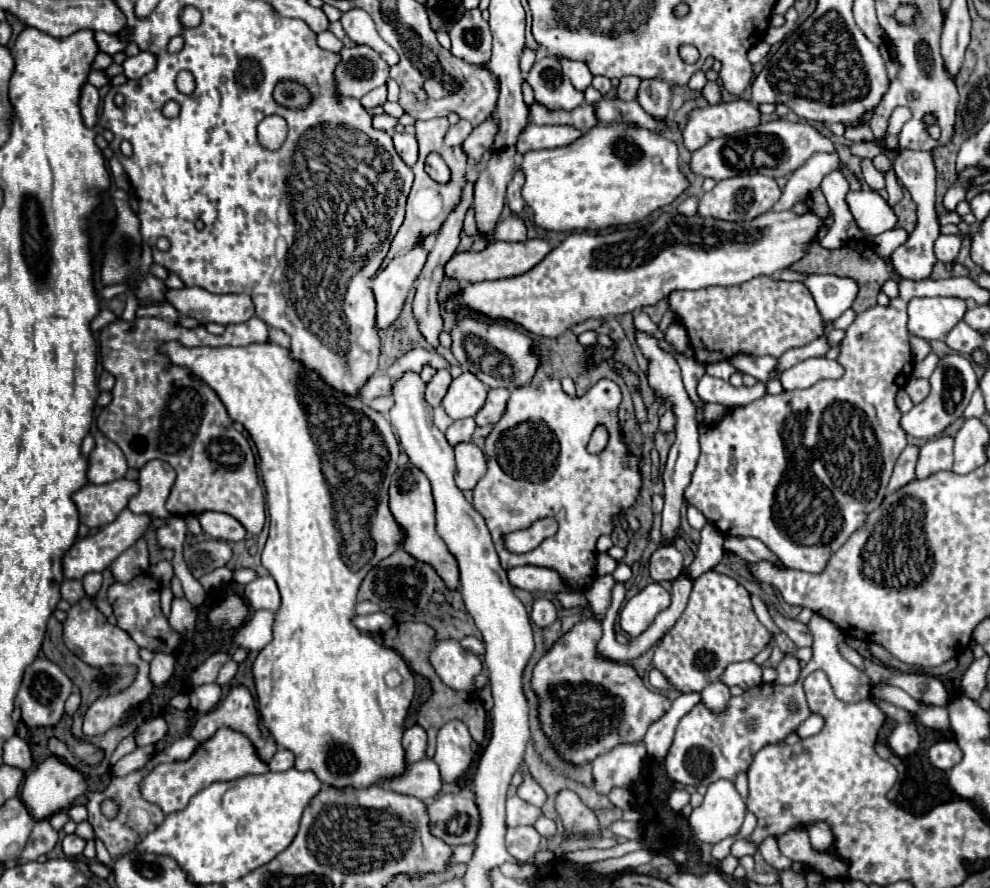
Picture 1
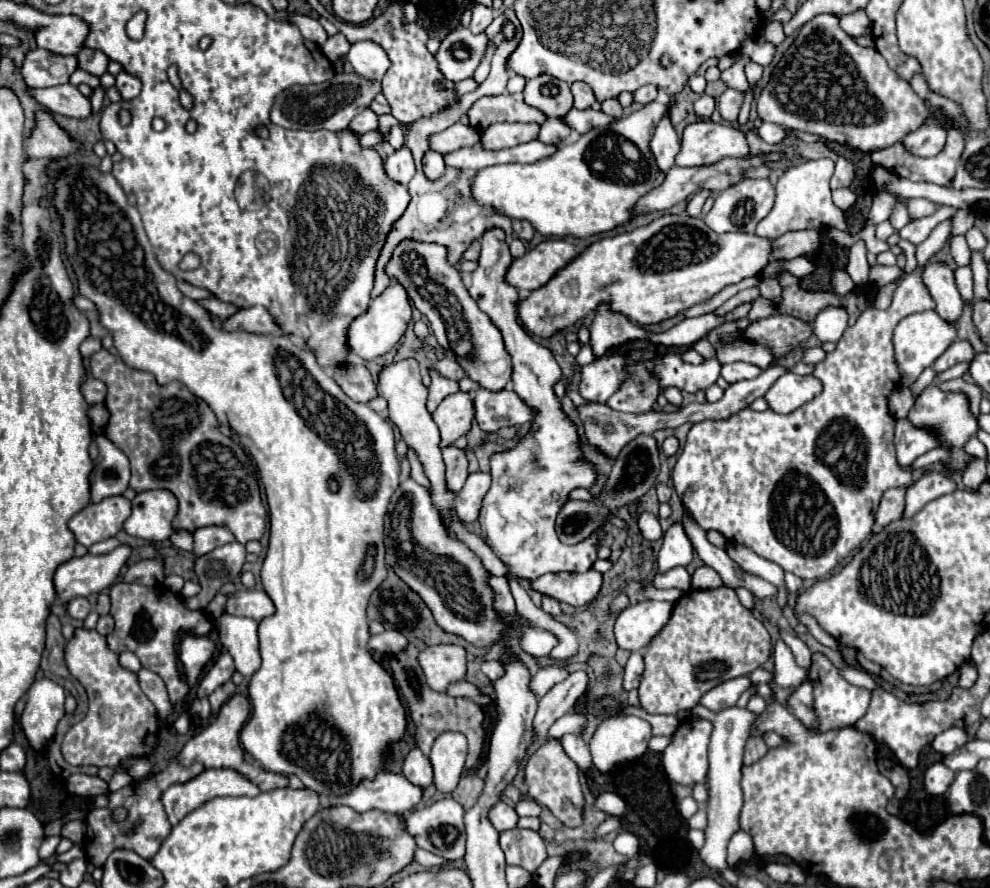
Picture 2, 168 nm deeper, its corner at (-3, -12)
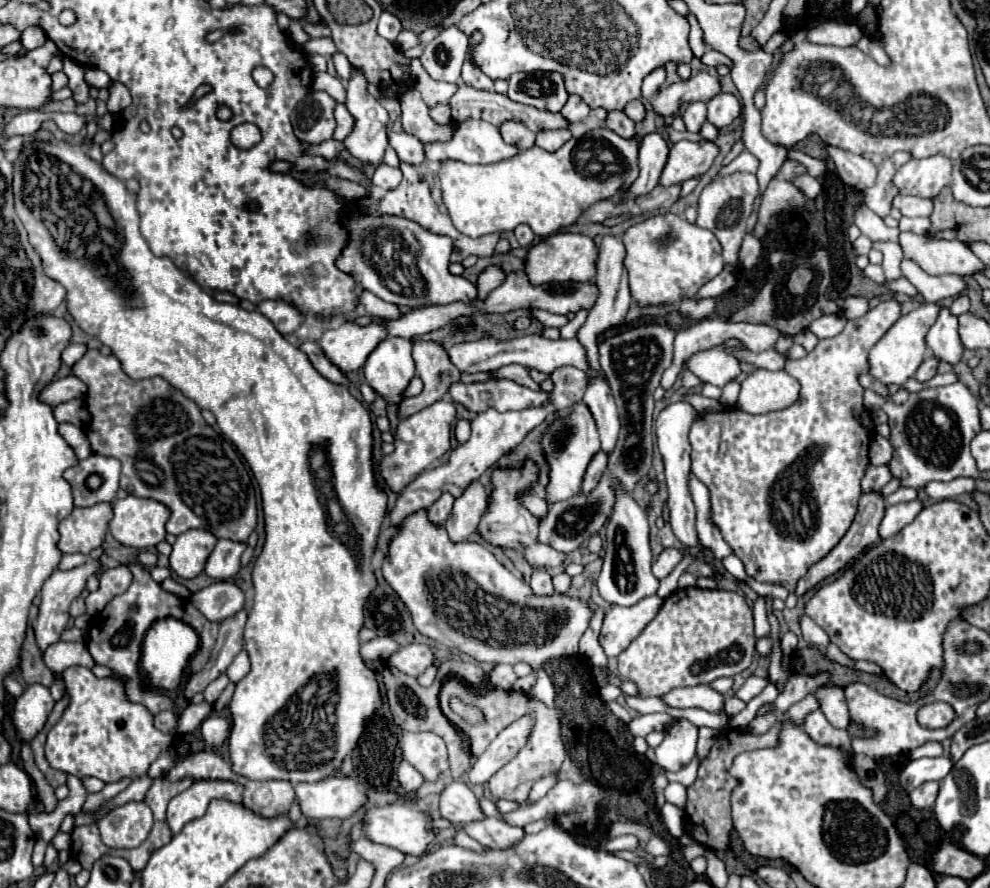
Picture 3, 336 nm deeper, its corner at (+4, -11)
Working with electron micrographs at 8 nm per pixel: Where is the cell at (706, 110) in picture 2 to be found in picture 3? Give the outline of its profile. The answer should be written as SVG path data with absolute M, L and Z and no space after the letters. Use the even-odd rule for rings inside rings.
M691 102L685 106L681 118L685 122L685 128L689 132L699 132L703 122L705 122L705 114L707 114L707 106L703 102Z

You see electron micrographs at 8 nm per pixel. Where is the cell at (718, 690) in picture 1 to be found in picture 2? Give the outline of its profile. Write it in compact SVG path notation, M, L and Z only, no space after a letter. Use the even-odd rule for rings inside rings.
M696 705L696 709L692 709L692 713L700 719L708 719L712 723L712 739L710 739L710 773L708 773L708 825L704 829L706 841L700 849L700 859L710 867L710 869L718 869L724 871L726 865L726 845L732 839L732 835L736 831L740 831L740 811L742 811L742 787L740 787L740 779L742 779L742 751L744 745L750 737L750 729L756 721L756 713L748 711L746 707L724 707L720 711L710 711L704 705Z

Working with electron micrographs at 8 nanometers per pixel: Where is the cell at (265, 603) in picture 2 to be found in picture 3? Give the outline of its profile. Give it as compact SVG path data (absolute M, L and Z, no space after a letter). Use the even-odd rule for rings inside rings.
M215 582L193 592L191 604L209 620L221 622L245 606L245 594L233 582Z

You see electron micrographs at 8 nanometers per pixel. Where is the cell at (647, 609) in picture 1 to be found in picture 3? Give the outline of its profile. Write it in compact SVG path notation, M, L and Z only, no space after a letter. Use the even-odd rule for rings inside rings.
M649 596L635 604L633 608L611 606L605 612L603 628L599 634L599 644L607 658L619 656L641 632L643 628L657 616L663 600L659 596Z

